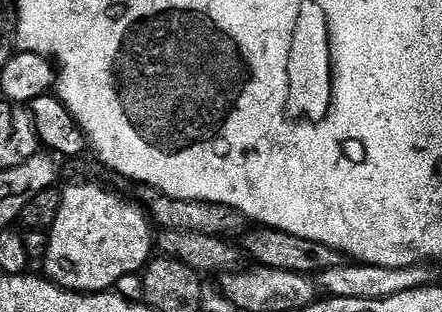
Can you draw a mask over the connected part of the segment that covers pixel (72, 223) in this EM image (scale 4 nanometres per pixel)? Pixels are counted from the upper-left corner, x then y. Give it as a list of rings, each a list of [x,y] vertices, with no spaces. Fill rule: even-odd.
[[[74,183],[65,188],[56,225],[48,232],[45,278],[65,291],[106,293],[116,287],[120,277],[139,274],[155,254],[156,231],[145,210],[130,199],[98,183]]]

